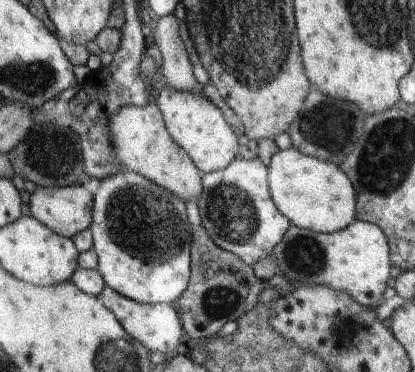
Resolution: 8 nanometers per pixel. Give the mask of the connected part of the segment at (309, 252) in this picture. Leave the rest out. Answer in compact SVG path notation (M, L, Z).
M357 218L334 233L320 233L290 225L281 242L272 250L279 268L289 282L325 285L348 294L361 306L376 309L384 300L391 255L383 231L375 224Z

